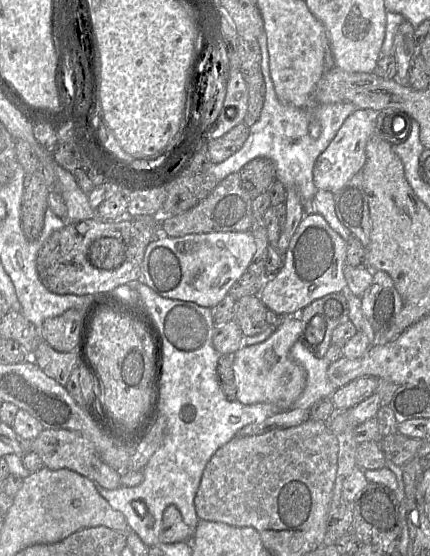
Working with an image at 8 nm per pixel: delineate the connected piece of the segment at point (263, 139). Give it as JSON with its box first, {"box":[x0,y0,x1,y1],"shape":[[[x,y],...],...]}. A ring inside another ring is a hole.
{"box":[200,31,356,208],"shape":[[[263,31],[260,36],[257,38],[257,41],[259,43],[260,49],[261,49],[261,64],[260,64],[260,71],[263,75],[264,78],[264,82],[265,82],[265,100],[264,100],[264,104],[261,110],[261,114],[259,119],[250,127],[250,132],[249,132],[249,136],[246,139],[245,143],[243,144],[243,146],[233,155],[231,155],[229,158],[227,158],[226,160],[217,163],[217,164],[211,164],[205,171],[200,171],[200,172],[210,172],[212,173],[218,181],[222,181],[225,177],[227,177],[229,174],[234,173],[234,172],[239,172],[240,169],[250,160],[252,160],[253,158],[256,157],[267,157],[269,159],[271,159],[276,167],[276,178],[279,179],[284,186],[286,187],[286,189],[294,189],[295,192],[297,192],[297,194],[299,195],[299,197],[301,198],[301,200],[303,201],[303,208],[304,208],[304,202],[305,201],[311,201],[313,199],[313,197],[315,196],[315,194],[317,193],[317,191],[319,190],[313,180],[313,169],[314,169],[314,165],[315,162],[318,158],[318,156],[328,147],[328,145],[330,144],[330,142],[332,141],[332,139],[335,137],[335,135],[337,134],[338,130],[340,129],[340,127],[342,126],[342,124],[344,123],[344,121],[346,120],[346,118],[353,113],[356,110],[356,106],[354,104],[352,104],[351,102],[336,102],[336,103],[329,103],[329,104],[323,104],[321,106],[317,106],[316,108],[299,108],[296,107],[294,105],[288,104],[288,103],[282,103],[275,92],[275,88],[274,88],[274,84],[272,81],[272,78],[270,76],[270,69],[269,69],[269,53],[268,53],[268,46],[267,46],[267,37],[265,32]],[[311,120],[317,120],[320,123],[321,126],[321,134],[317,139],[313,139],[310,134],[309,134],[309,123]]]}

